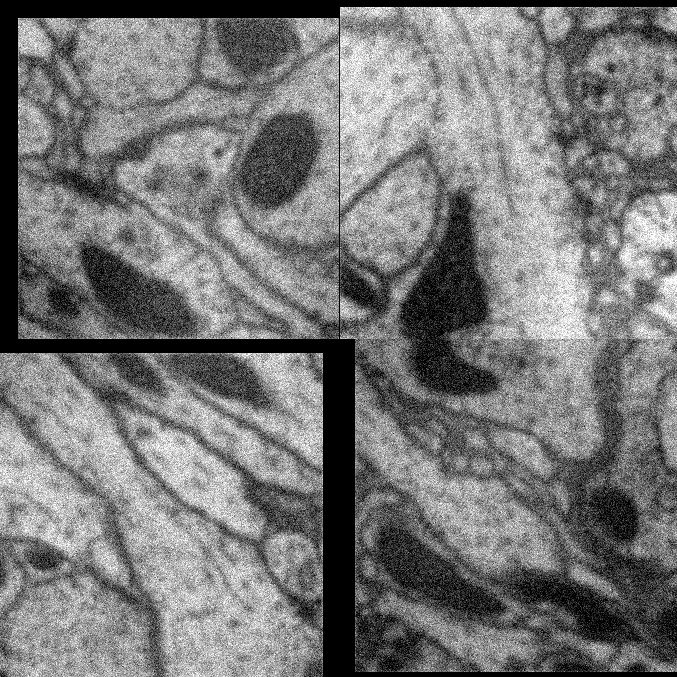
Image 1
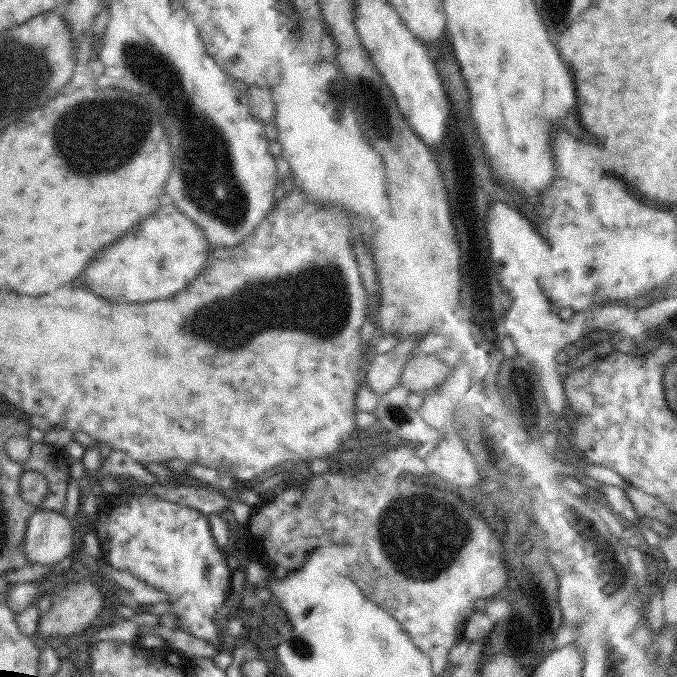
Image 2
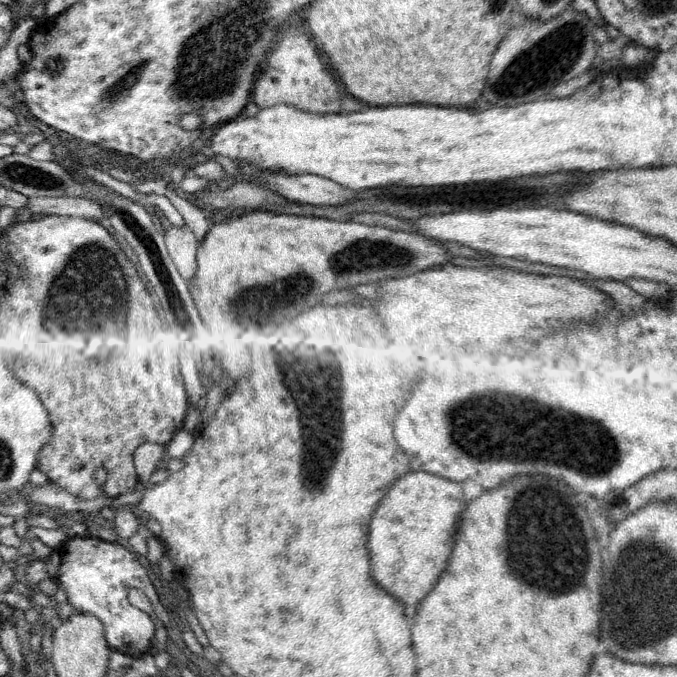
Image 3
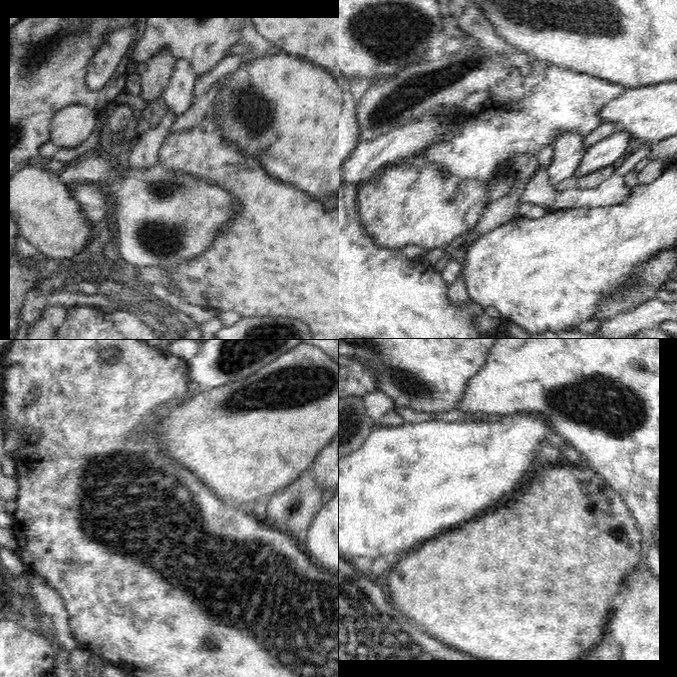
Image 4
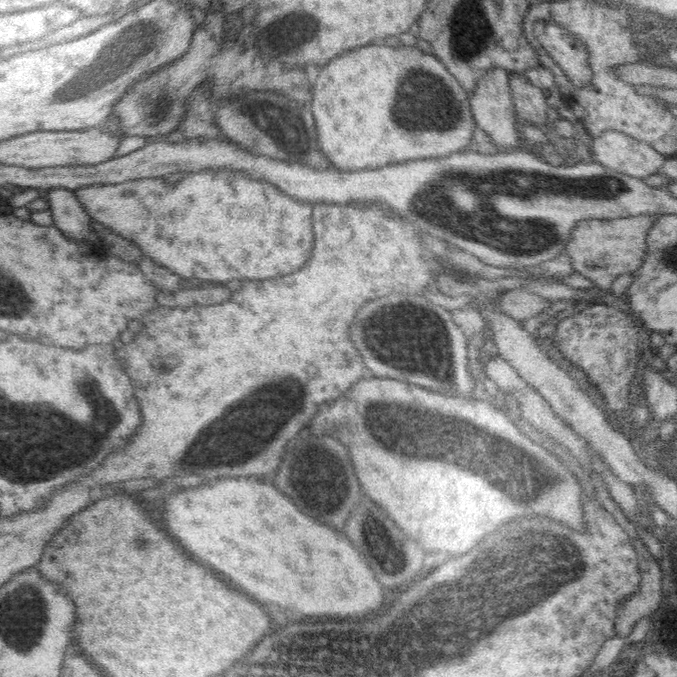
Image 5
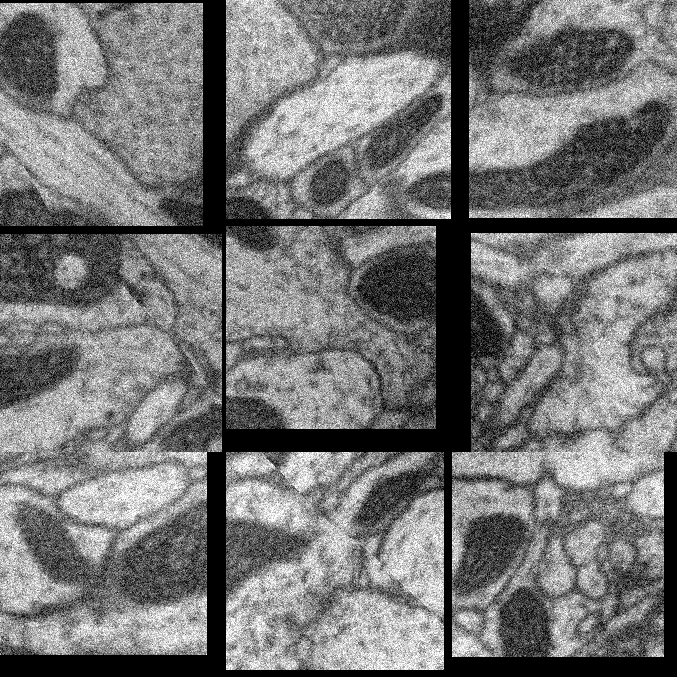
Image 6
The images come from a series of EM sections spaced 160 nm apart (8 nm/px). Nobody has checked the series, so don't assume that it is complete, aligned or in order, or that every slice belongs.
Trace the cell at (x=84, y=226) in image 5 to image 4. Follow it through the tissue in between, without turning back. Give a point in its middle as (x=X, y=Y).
(x=608, y=150)

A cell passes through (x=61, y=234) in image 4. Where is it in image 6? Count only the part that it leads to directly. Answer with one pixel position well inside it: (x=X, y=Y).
(x=647, y=439)

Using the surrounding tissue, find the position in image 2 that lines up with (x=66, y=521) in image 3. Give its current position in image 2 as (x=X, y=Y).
(x=252, y=568)

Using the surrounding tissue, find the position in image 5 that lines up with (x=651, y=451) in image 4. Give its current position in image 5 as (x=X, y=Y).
(x=0, y=491)

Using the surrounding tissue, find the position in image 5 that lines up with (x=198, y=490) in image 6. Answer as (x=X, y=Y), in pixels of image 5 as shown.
(x=149, y=136)

